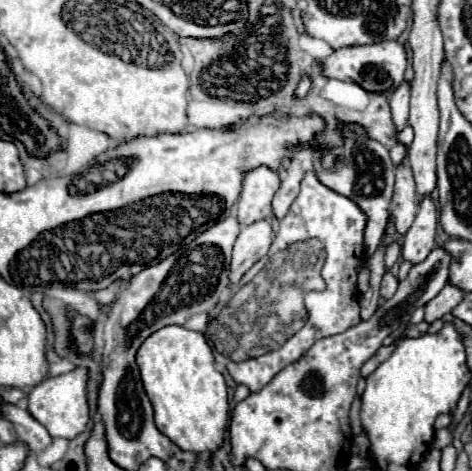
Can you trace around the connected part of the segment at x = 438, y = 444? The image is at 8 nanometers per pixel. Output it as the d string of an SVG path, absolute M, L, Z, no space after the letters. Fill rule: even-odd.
M441 429L441 431L435 433L431 445L433 445L435 449L443 449L443 447L447 447L449 443L451 443L451 429Z

